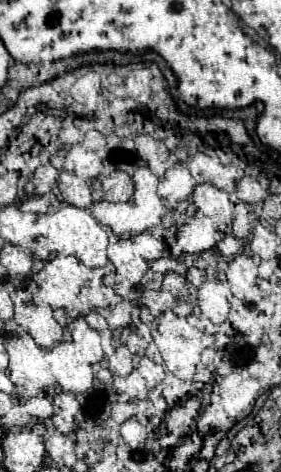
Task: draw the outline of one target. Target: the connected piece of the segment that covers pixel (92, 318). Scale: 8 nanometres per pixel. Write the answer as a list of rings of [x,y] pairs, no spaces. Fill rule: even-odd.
[[[94,311],[84,316],[87,324],[95,331],[103,331],[105,327],[109,327],[106,319],[102,318],[100,315],[98,311]]]

